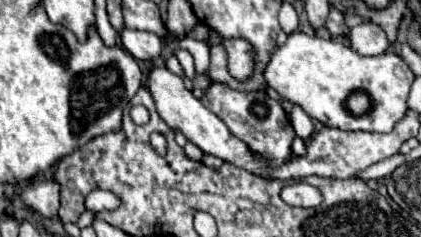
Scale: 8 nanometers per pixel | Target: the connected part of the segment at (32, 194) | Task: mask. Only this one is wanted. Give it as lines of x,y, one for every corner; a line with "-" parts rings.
33,180
21,188
21,202
37,210
45,218
57,216
59,210
59,184
49,180

